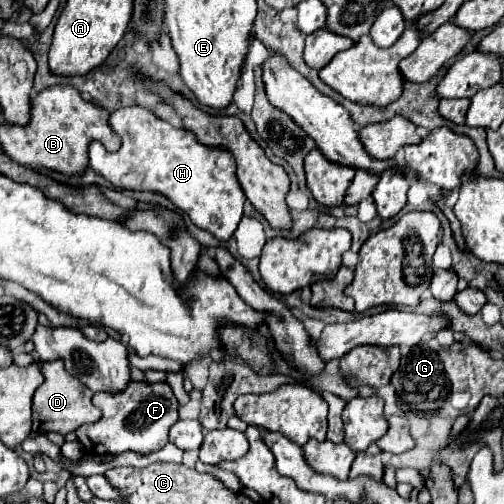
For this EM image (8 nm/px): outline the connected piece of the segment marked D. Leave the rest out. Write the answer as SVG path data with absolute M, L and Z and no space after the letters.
M62 359L56 361L42 361L40 371L44 375L44 383L36 389L34 393L34 403L32 403L32 431L36 435L46 435L46 433L60 433L66 435L70 431L76 431L84 423L96 423L102 417L102 411L92 403L92 391L78 383L74 375L70 375L64 369Z

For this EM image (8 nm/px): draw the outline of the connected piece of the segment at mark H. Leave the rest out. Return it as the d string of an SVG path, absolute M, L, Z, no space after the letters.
M138 105L122 107L114 111L110 115L110 125L122 137L122 147L116 153L108 153L102 143L94 141L90 145L90 167L96 173L100 173L116 189L152 191L152 193L164 195L178 209L182 209L196 227L212 233L222 243L226 243L234 235L244 213L246 195L236 179L234 157L228 151L214 151L214 147L202 147L202 143L194 139L194 133L184 131L184 129L174 129L170 123L158 119L154 113Z

